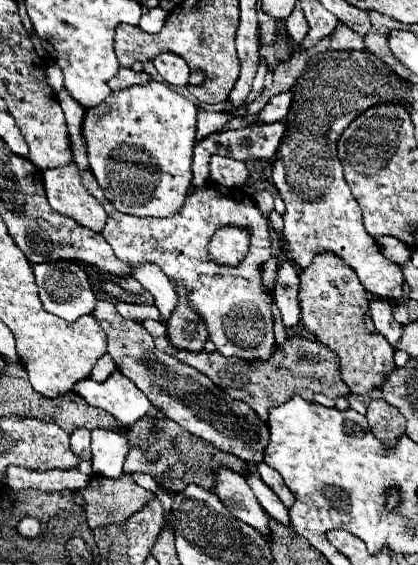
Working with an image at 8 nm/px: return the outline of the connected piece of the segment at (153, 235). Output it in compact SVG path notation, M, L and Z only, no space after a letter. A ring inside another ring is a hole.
M65 89L61 95L57 95L57 99L65 113L73 161L81 173L81 183L85 183L85 189L89 189L89 193L93 193L107 211L107 223L101 235L113 247L117 259L129 263L131 267L145 263L159 265L161 271L169 277L169 281L173 281L175 289L183 281L189 305L193 307L195 313L199 313L209 331L209 339L215 343L217 351L221 351L225 357L241 357L245 361L261 361L273 357L275 337L273 337L271 299L263 293L261 273L257 273L263 269L263 263L271 257L271 237L267 221L257 211L253 199L245 199L245 195L241 193L231 193L229 189L221 189L219 185L209 183L205 187L195 187L193 193L187 197L185 205L181 207L181 211L173 217L141 219L119 213L103 197L93 173L89 171L85 141L81 135L85 109L81 109L81 105L77 105L77 101L73 101L69 93L65 93ZM219 225L239 225L251 231L249 255L235 269L219 267L209 259L207 243Z

